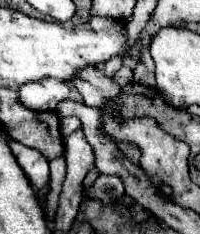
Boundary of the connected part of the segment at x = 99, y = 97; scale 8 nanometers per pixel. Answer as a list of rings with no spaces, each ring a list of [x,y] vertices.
[[[88,65],[88,69],[78,69],[76,77],[70,79],[70,83],[82,93],[86,105],[92,105],[100,111],[104,111],[106,101],[120,95],[120,87],[110,77],[106,77],[100,67],[92,65]]]

